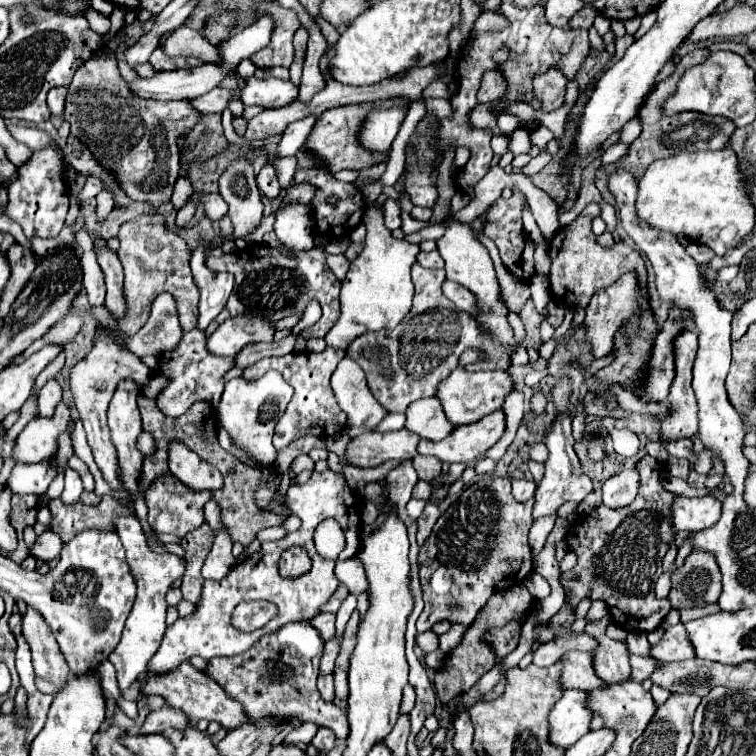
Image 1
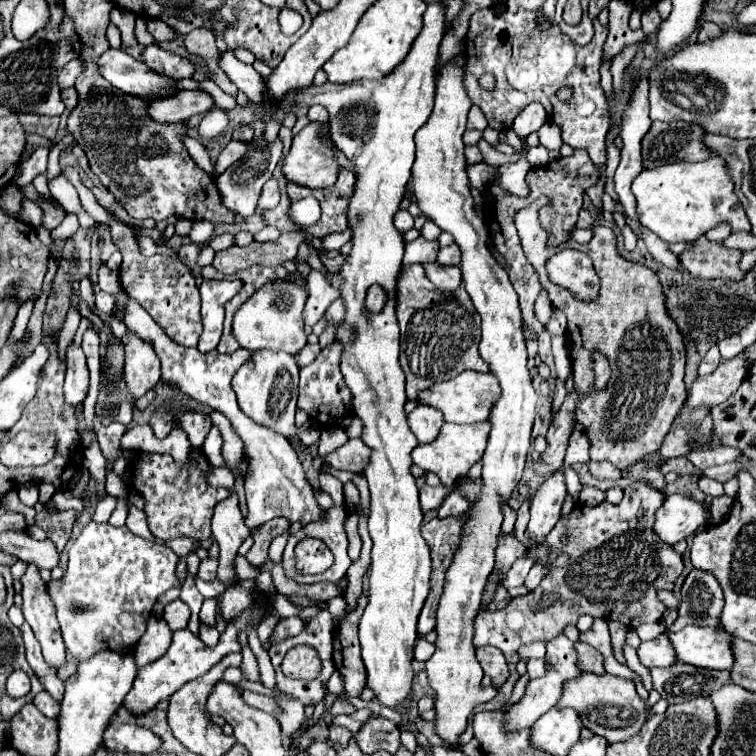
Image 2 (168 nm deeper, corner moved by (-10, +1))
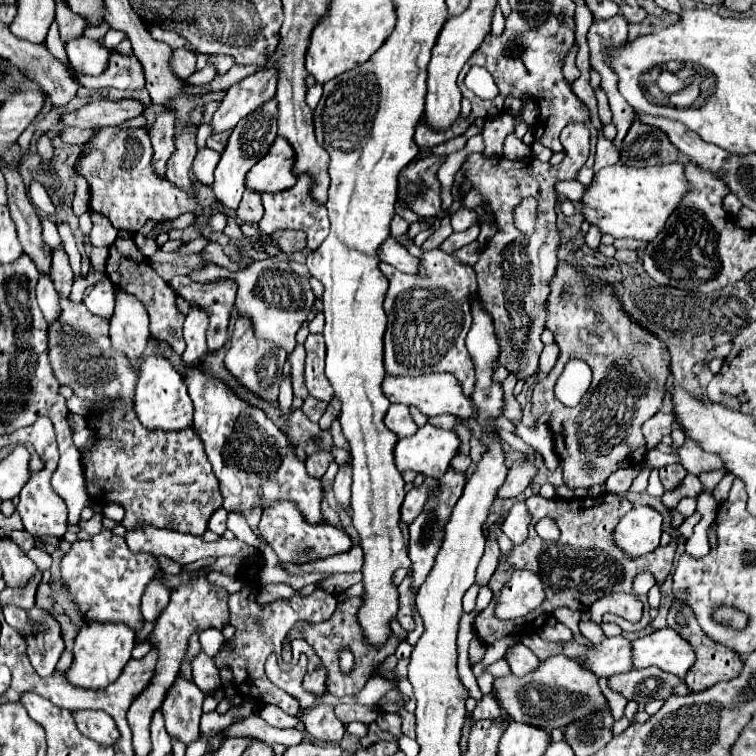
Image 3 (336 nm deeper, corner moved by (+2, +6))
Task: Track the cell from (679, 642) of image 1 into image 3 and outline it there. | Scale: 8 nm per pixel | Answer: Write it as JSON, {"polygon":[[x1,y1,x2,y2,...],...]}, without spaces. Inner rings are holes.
{"polygon":[[624,636,606,638,602,644,588,650,582,666,596,672,600,678,632,670,632,640]]}

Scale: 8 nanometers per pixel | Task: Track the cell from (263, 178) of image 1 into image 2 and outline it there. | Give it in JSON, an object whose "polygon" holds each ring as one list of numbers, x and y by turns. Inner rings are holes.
{"polygon":[[270,179,266,181,264,189,262,189,262,195,260,195,260,201,258,201,258,209,262,211,268,211,268,209,274,209,280,201,280,187,278,187,278,181,276,179]]}

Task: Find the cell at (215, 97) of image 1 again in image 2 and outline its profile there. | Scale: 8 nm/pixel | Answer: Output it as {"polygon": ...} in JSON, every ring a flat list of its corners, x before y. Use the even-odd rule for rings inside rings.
{"polygon":[[182,91,174,97,148,103,148,117,158,123,180,123,196,113,206,113,214,107,214,99,204,91]]}

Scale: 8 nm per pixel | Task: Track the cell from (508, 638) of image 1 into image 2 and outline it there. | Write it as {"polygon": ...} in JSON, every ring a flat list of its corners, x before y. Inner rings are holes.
{"polygon":[[632,481,624,491,624,499,616,505,608,501,586,507,580,503,574,505,568,517,560,517,554,529,544,539,544,545,550,549,548,557,540,561,548,567,548,575,540,581,534,593,524,597,514,597,504,611,488,613,480,611,474,627,474,647,494,645,498,647,510,669,510,679,498,689,496,697,488,703,478,705,468,719,466,733,460,737,460,744,468,743,473,737,472,718,478,711,493,711,501,708,512,695,512,689,518,681,516,661,518,647,532,641,550,641,560,635,568,623,576,623,580,615,604,617,610,621,620,621,628,629,636,629,642,623,656,623,666,609,658,597,658,589,674,589,678,575,682,573,682,555,678,555,670,545,664,545,652,531,656,507,664,503,664,495,642,481],[568,531,568,543,560,541,560,535],[558,555,568,555,570,563,566,567,554,567],[540,593,558,593,562,601,552,609,534,613,532,605,540,599]]}

